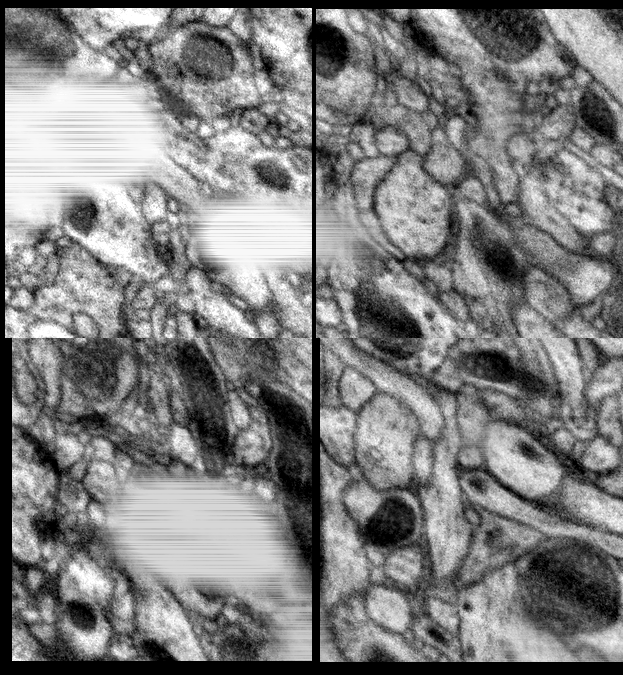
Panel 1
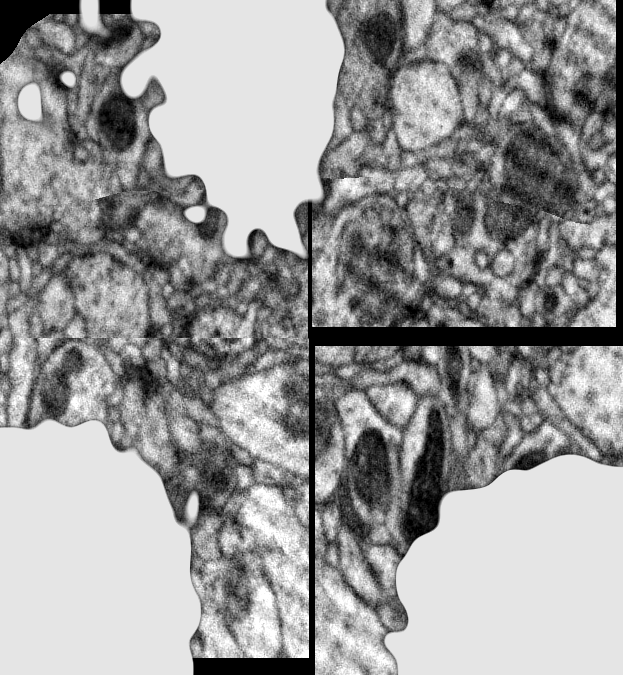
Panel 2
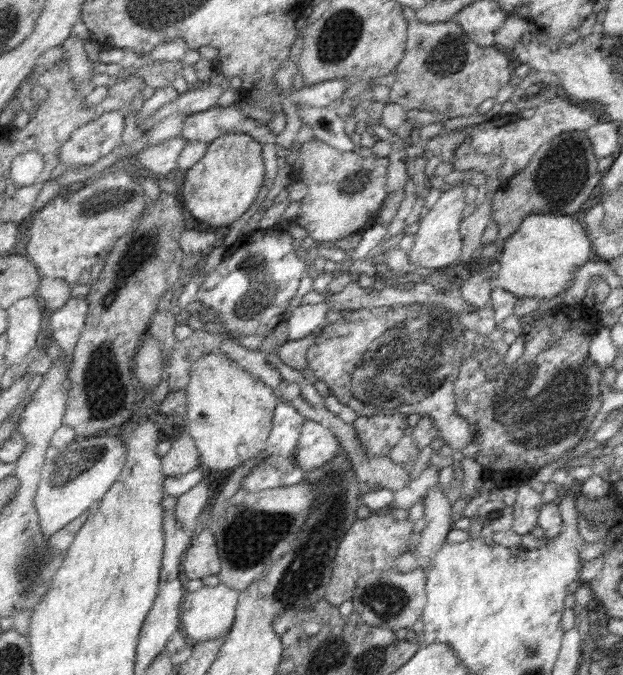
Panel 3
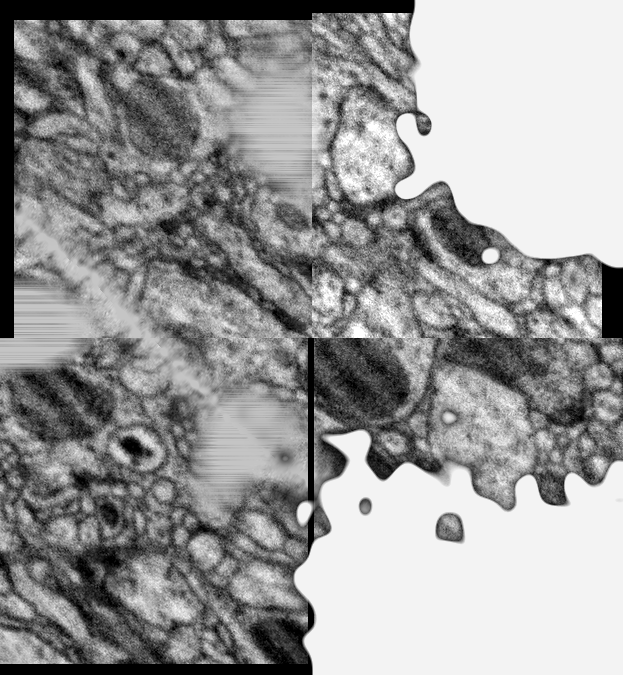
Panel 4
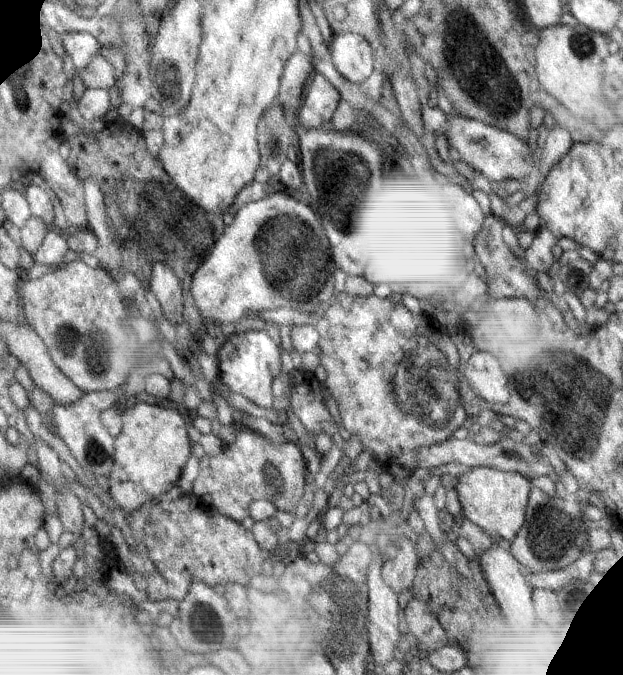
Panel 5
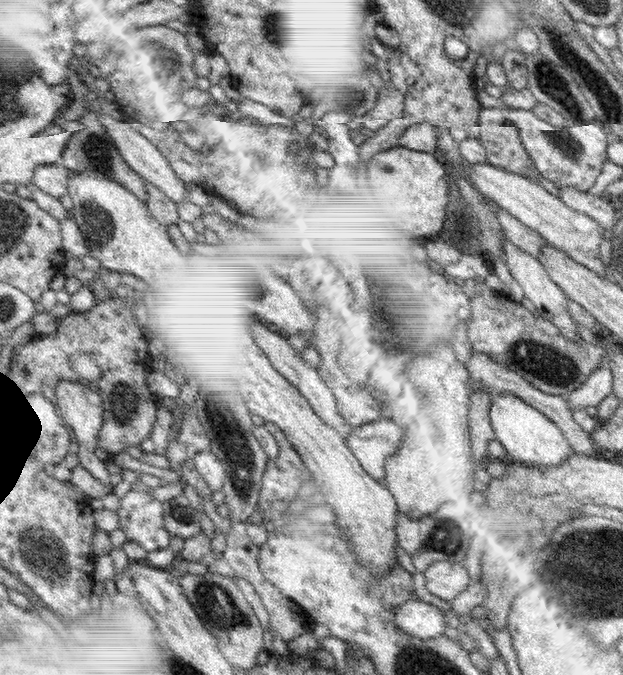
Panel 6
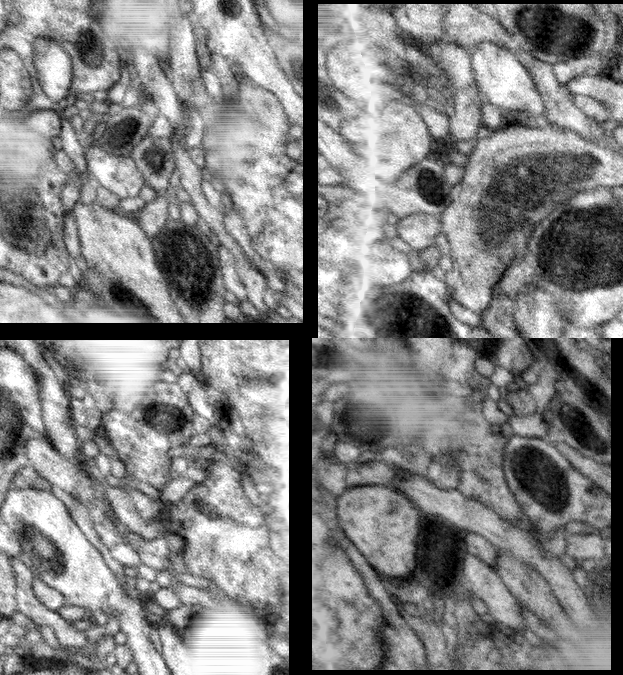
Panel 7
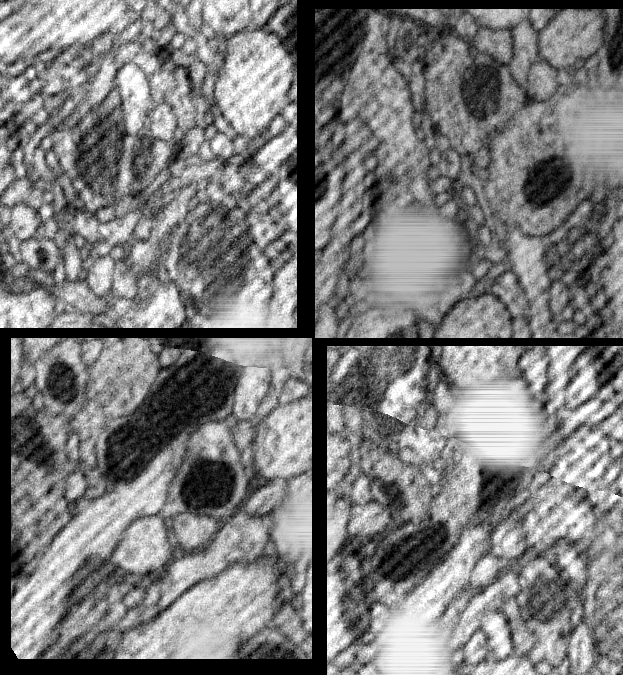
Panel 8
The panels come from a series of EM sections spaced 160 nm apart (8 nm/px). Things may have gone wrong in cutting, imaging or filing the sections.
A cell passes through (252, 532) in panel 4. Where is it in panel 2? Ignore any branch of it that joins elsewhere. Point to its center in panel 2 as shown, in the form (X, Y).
(483, 409)

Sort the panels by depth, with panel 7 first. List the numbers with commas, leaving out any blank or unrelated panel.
7, 6, 1, 8, 3, 2, 5, 4

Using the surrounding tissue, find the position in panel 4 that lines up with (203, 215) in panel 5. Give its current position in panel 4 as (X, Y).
(459, 374)

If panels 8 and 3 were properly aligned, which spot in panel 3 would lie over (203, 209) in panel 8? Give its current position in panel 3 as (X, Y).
(446, 350)

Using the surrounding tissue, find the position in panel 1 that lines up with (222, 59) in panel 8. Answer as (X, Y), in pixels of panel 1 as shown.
(65, 246)

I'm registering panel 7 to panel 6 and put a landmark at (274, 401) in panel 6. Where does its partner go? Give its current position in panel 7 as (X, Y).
(239, 52)

